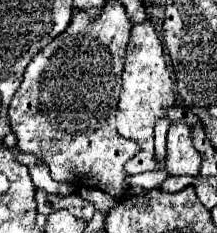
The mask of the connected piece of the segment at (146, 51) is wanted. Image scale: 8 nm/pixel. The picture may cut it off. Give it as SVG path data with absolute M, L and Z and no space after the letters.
M150 20L132 26L132 38L126 48L126 62L122 72L122 94L118 102L118 132L120 136L134 140L138 144L138 154L126 162L128 174L140 174L148 170L158 170L154 160L154 124L160 118L168 116L168 110L174 106L174 90L164 60L162 44L156 36L154 24Z

